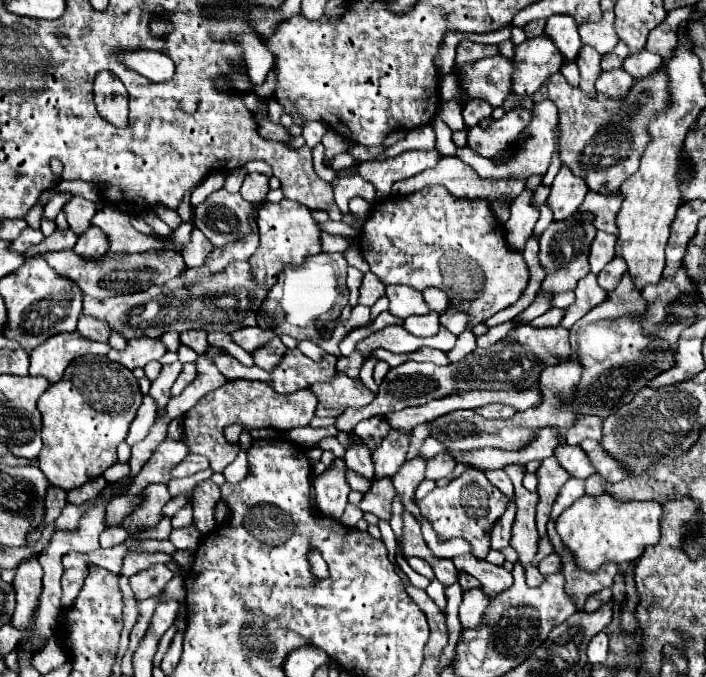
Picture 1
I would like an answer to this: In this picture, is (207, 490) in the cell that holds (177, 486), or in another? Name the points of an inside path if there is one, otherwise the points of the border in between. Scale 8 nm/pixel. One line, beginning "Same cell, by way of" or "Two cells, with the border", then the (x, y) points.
Two cells, with the border (189, 499), (192, 498), (192, 493), (193, 490), (196, 488), (196, 485), (210, 478)

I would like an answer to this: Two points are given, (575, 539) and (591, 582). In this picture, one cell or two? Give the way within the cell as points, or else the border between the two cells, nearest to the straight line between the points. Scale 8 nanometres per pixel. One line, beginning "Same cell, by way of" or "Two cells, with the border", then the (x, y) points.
Two cells, with the border (556, 520), (557, 532), (563, 539), (565, 546), (568, 546), (575, 555), (575, 562), (578, 567), (594, 572), (604, 563), (614, 562), (618, 564)

